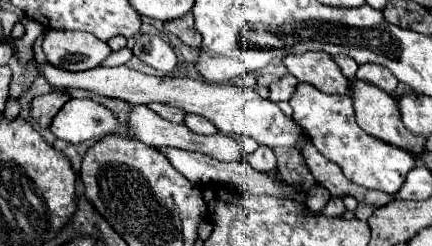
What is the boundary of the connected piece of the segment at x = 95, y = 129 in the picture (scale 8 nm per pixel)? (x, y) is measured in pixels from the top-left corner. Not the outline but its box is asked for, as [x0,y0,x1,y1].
[51,99,129,143]

